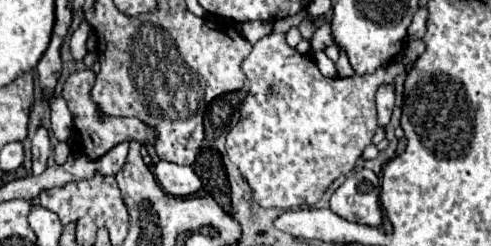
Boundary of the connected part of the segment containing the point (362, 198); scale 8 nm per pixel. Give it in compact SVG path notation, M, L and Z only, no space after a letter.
M352 173L332 193L330 209L346 221L360 225L382 225L380 181L374 173Z

